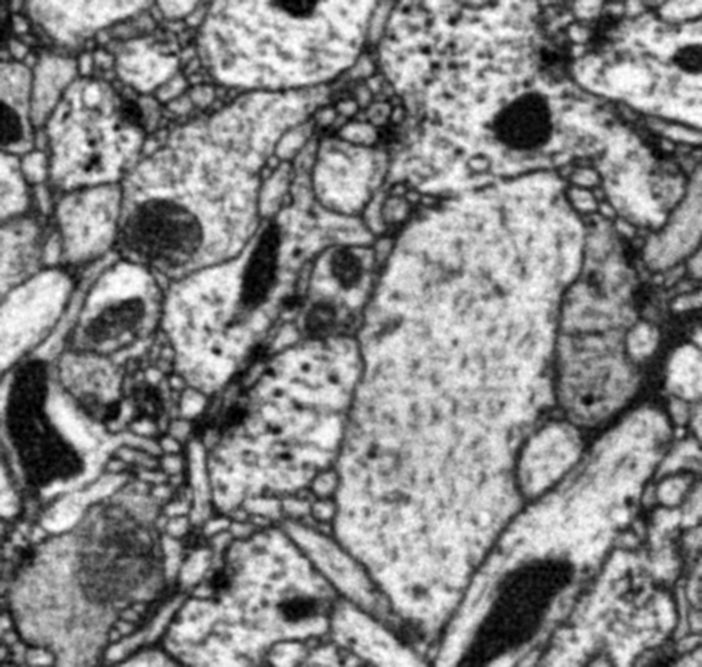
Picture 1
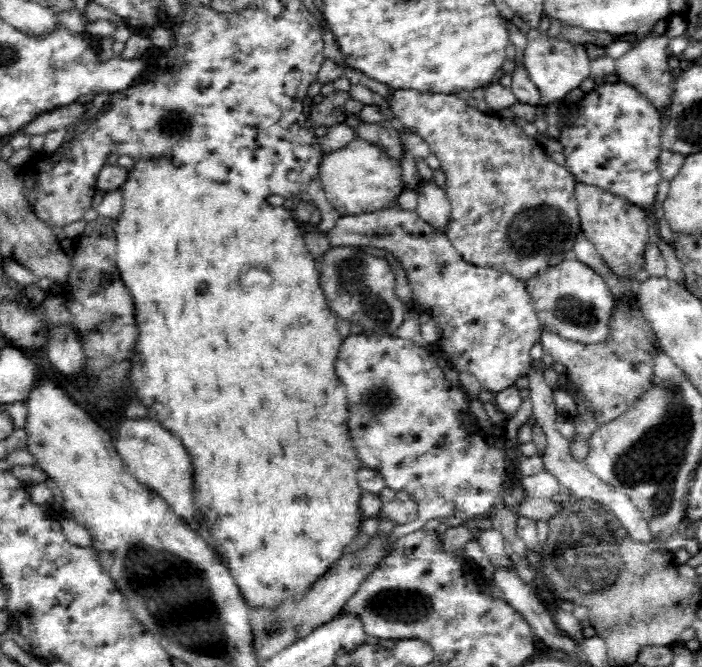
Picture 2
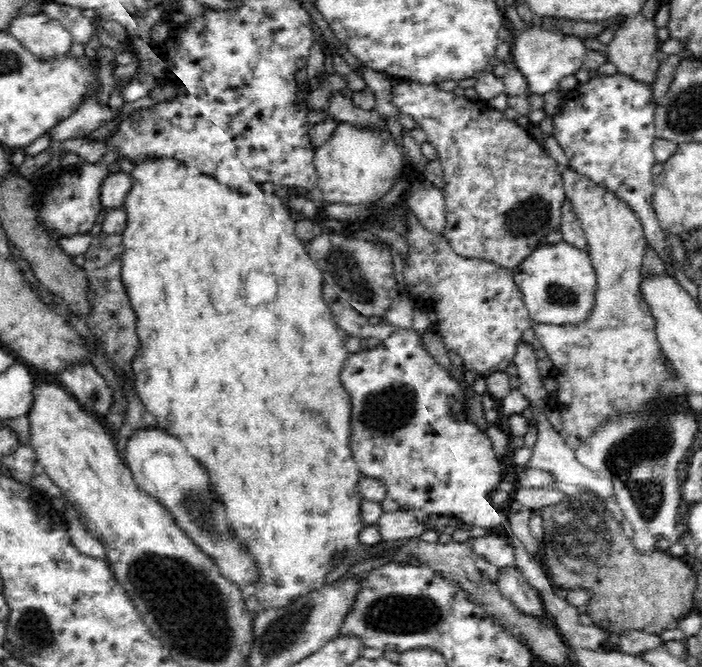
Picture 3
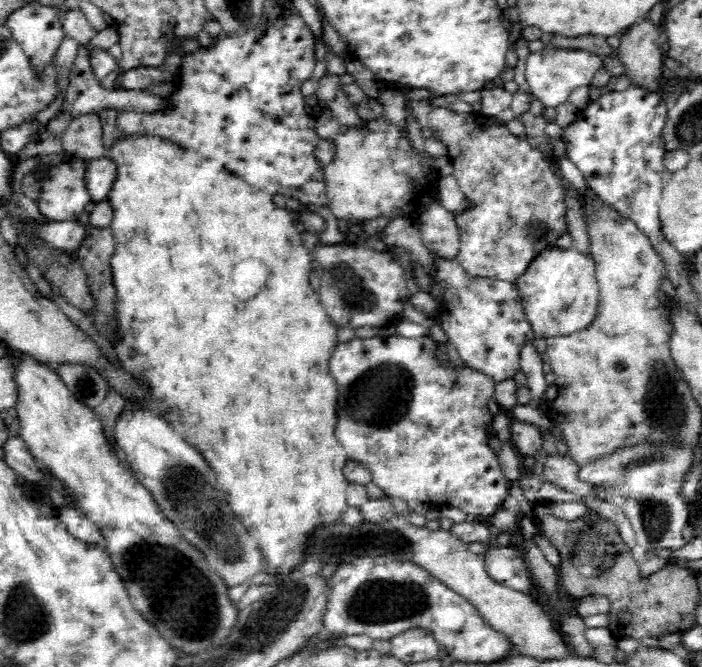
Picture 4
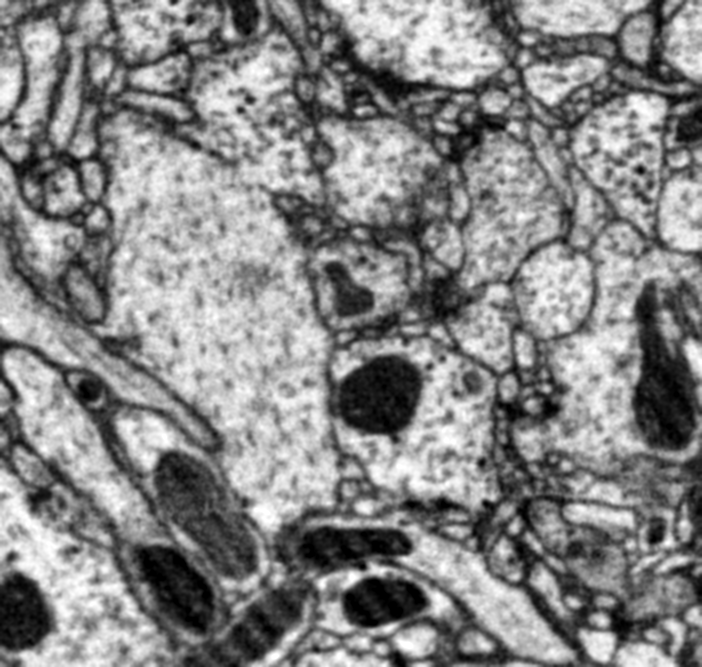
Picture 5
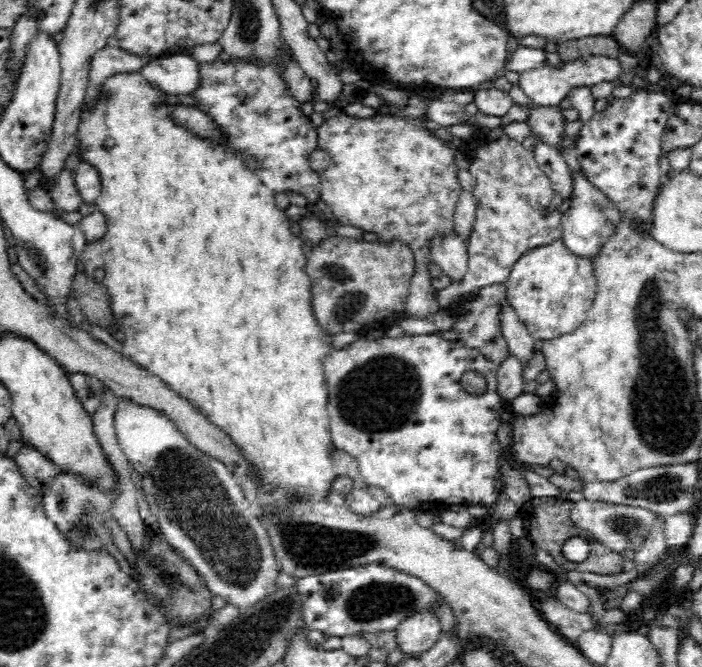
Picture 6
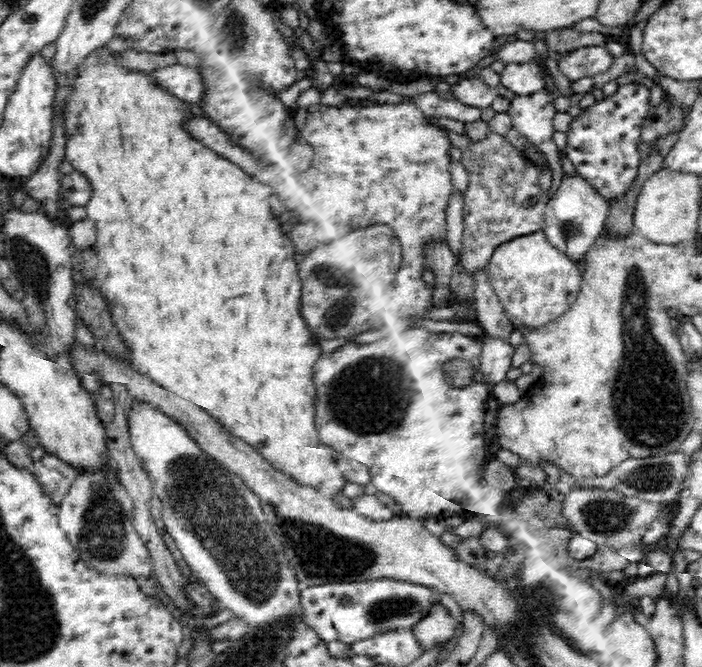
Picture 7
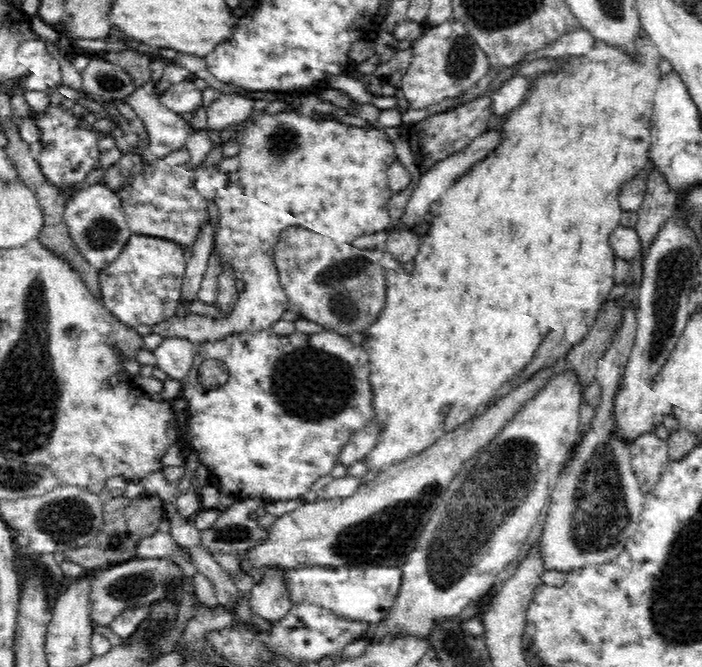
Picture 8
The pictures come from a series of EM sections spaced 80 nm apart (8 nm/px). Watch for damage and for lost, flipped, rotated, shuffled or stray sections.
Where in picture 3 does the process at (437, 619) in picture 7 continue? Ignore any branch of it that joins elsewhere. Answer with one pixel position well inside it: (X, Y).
(426, 662)

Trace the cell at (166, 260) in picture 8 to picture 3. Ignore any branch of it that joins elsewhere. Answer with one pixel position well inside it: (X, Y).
(557, 283)

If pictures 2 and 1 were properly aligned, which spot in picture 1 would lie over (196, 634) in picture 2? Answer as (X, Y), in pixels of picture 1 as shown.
(505, 634)

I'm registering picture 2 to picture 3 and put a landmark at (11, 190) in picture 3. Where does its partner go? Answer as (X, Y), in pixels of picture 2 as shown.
(2, 178)

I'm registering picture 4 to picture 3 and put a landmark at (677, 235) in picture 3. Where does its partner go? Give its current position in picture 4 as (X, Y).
(686, 247)

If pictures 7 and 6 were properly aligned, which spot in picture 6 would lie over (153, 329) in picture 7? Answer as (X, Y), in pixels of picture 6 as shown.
(160, 326)

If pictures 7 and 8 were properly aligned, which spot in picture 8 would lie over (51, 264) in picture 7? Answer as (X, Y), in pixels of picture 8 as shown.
(656, 268)

